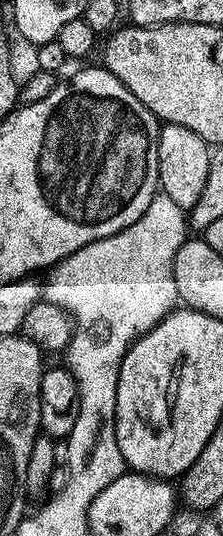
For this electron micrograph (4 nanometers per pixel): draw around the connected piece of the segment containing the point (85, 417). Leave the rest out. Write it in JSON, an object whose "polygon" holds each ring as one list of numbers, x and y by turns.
{"polygon":[[157,194,149,202,149,210,125,230,97,242,81,246,73,254,60,260,46,273,47,281,42,281,42,299,61,306,61,310,71,317,73,331,65,353,66,367,77,382,79,396,87,396,87,412,77,414,79,424,115,424,115,407,111,404,111,380,103,378,103,372,111,372,111,364,121,364,131,345,144,336,153,326,157,326,176,307,179,295,173,274,173,262,177,250,189,239,189,220,185,209,177,206,169,197]]}

